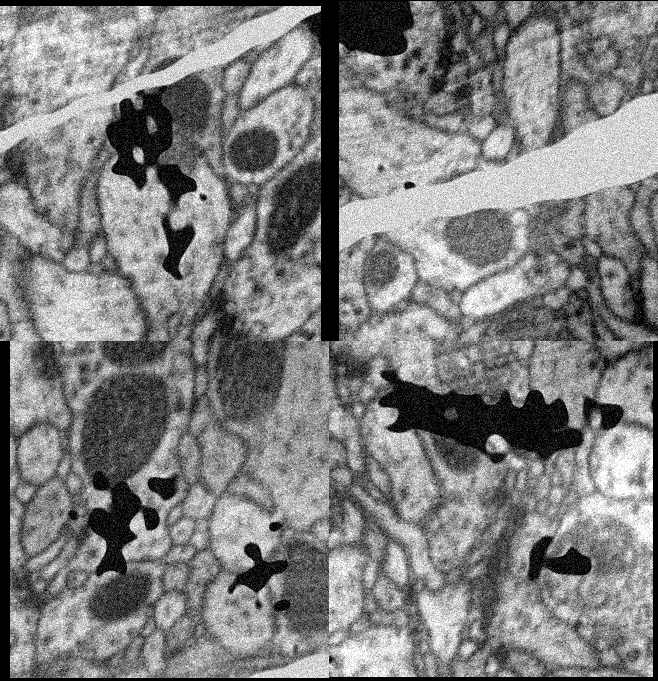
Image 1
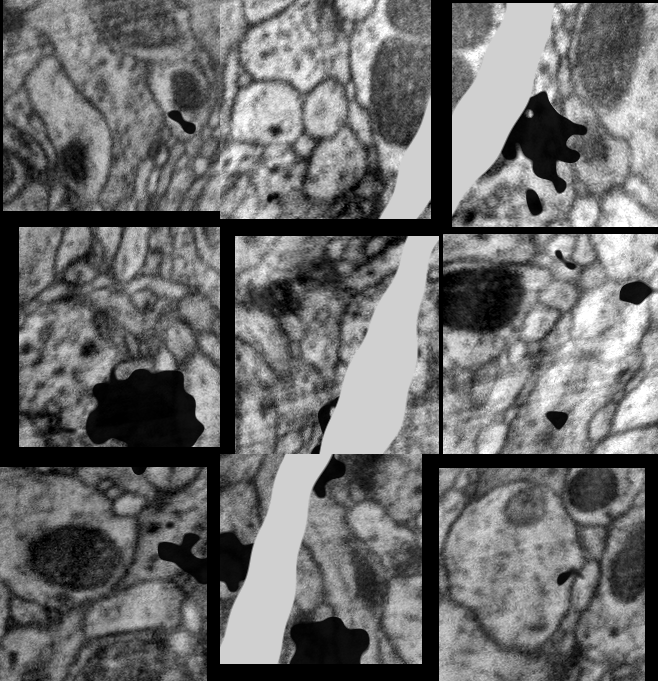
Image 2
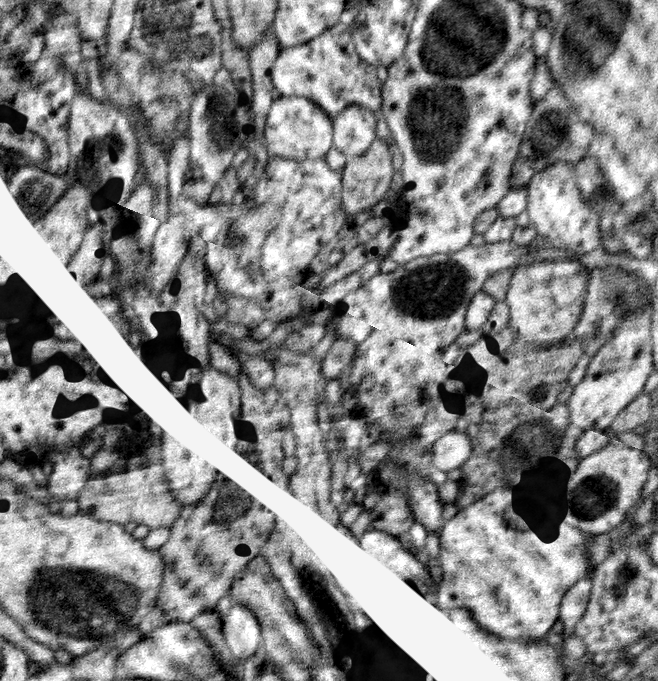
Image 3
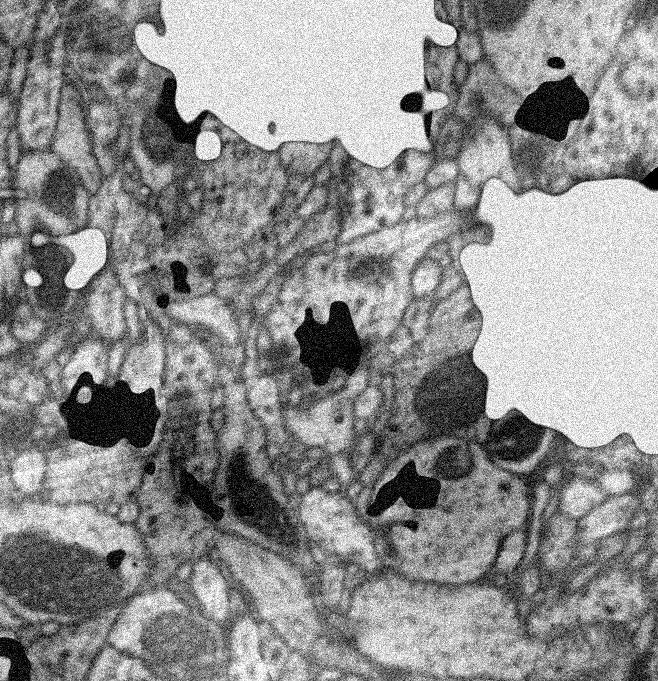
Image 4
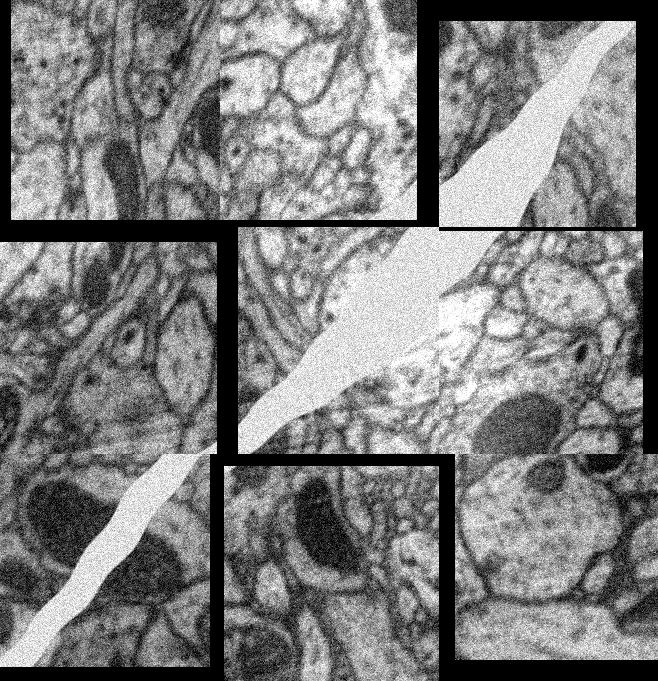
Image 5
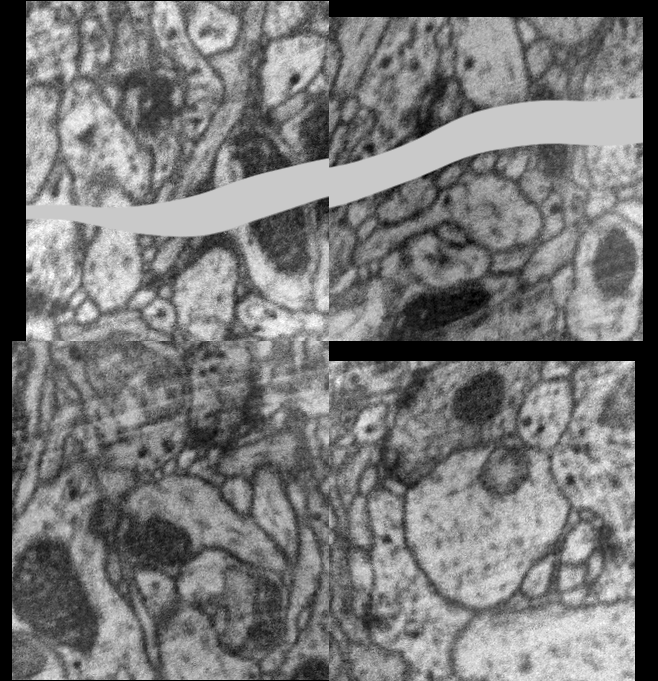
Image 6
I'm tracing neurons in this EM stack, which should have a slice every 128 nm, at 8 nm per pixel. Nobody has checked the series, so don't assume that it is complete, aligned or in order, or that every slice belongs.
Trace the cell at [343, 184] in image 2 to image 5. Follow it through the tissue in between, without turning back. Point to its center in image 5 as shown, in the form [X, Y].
[336, 108]

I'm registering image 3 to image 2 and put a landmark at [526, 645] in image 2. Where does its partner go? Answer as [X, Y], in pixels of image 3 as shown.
[518, 647]

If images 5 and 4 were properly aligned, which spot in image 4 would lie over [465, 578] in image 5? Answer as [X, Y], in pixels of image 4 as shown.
[378, 566]

